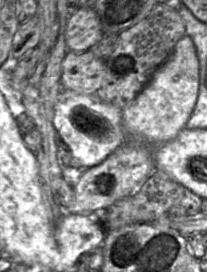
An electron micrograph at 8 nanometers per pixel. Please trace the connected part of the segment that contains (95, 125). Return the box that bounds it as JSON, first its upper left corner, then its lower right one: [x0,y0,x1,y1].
[53,89,132,169]

